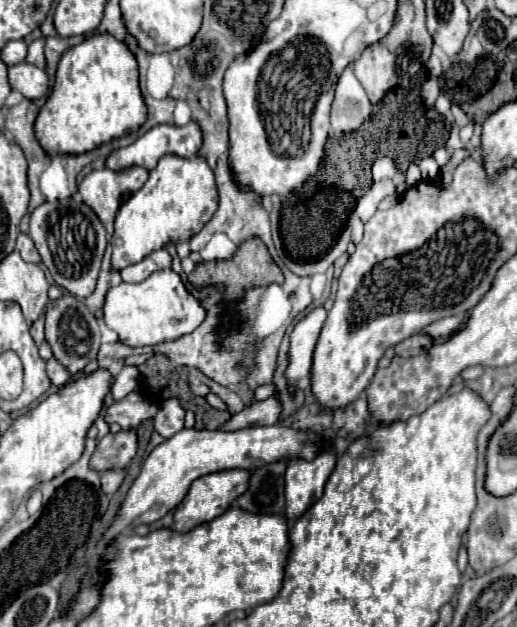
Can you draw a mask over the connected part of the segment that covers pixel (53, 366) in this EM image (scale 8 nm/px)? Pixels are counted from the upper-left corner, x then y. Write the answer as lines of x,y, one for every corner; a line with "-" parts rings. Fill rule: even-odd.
52,356
48,360
48,376
50,376
50,380
52,380
54,386
62,386
70,378
70,372

